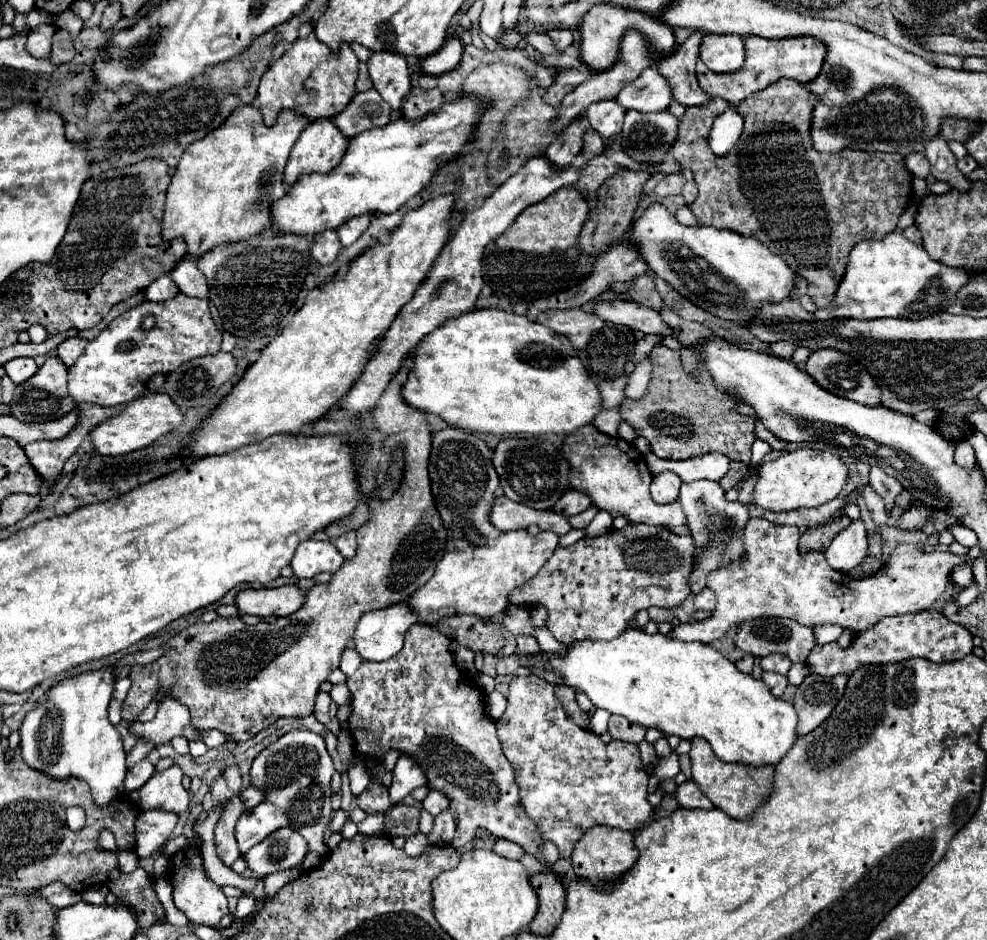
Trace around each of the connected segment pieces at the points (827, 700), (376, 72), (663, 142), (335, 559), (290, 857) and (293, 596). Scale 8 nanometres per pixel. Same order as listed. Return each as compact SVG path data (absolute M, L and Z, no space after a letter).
M808 674L804 682L798 686L794 708L798 712L798 734L804 736L818 728L834 710L840 696L844 694L848 676L814 676Z
M376 52L368 60L368 70L378 94L394 110L400 110L404 98L412 90L406 58L392 52Z
M626 112L626 122L624 130L620 134L622 148L626 154L636 160L638 164L664 164L672 160L672 146L678 136L678 118L672 116L670 112L652 112L652 114L642 114L642 112Z
M306 540L298 546L290 566L296 578L314 578L320 572L336 572L344 558L332 542Z
M278 828L258 846L250 848L244 858L252 872L268 876L272 872L298 868L306 854L308 842L294 828Z
M280 586L274 590L242 590L236 598L240 614L256 616L288 616L304 604L304 592L296 586Z

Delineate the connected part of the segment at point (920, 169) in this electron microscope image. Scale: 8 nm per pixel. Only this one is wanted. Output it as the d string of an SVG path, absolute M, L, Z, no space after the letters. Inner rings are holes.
M910 154L910 156L906 156L906 166L918 178L926 178L930 174L930 164L928 164L924 154Z

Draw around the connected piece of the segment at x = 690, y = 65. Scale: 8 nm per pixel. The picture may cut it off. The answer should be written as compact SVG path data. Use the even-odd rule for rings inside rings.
M696 30L682 46L678 46L678 50L674 54L666 56L656 66L660 70L660 74L664 74L666 80L670 82L674 100L688 108L700 106L708 100L706 92L700 88L696 74L694 74L694 64L698 60L698 48L700 48L702 36L704 36L704 32Z

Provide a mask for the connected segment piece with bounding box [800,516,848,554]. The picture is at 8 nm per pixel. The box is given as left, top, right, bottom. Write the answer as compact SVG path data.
M842 516L840 520L836 522L830 522L830 524L824 524L824 526L818 526L818 528L808 528L802 536L800 536L800 552L824 552L830 544L830 540L834 540L834 536L838 532L842 532L844 528L848 526L848 518Z

